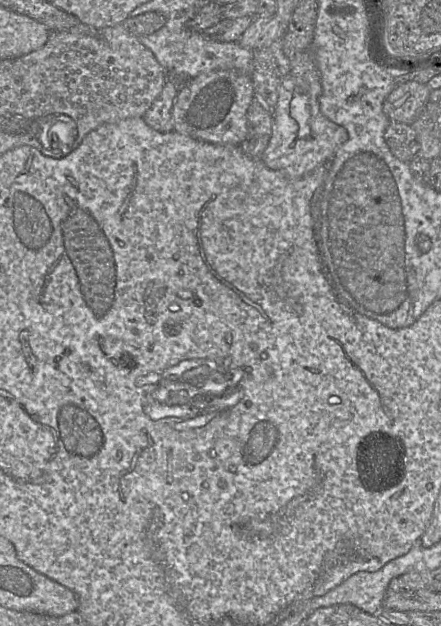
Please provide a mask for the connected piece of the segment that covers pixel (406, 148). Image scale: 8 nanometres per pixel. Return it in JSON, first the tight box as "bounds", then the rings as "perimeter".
{"bounds":[384,121,420,163],"perimeter":[[[390,121],[384,139],[392,154],[399,160],[409,163],[420,149],[418,136],[411,125]]]}

